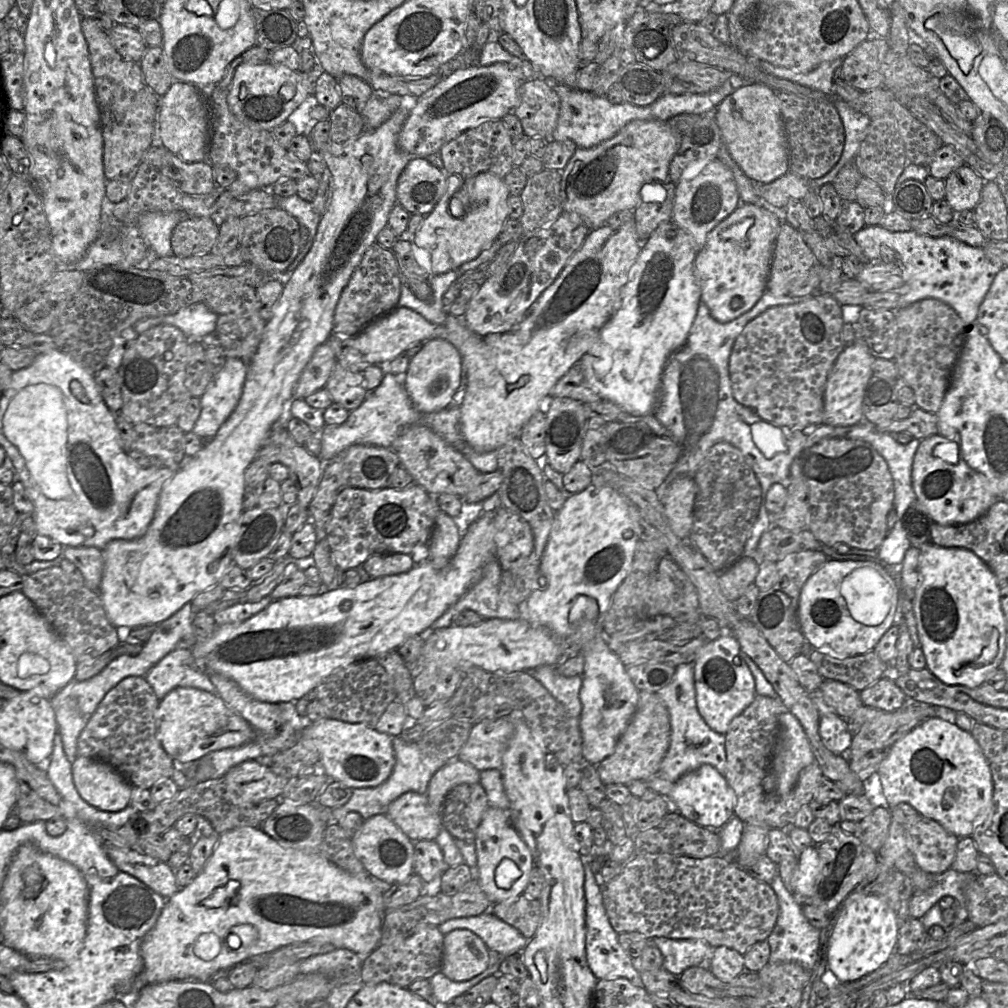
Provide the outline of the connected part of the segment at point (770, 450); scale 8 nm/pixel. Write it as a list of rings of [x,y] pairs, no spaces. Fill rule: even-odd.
[[[765,291],[755,306],[740,317],[728,323],[715,320],[707,305],[701,301],[686,343],[669,358],[661,379],[660,397],[653,412],[655,418],[668,430],[681,447],[681,455],[667,475],[664,482],[655,489],[661,499],[668,485],[679,477],[693,477],[698,466],[709,449],[718,442],[727,442],[738,448],[752,468],[761,488],[761,503],[759,514],[745,543],[744,556],[757,556],[757,547],[762,535],[772,526],[772,517],[764,506],[765,496],[775,483],[786,483],[789,479],[790,466],[803,450],[813,446],[823,439],[848,438],[868,442],[886,461],[894,484],[894,505],[897,521],[888,532],[877,551],[861,552],[861,556],[878,557],[885,566],[900,566],[910,543],[902,518],[908,507],[917,500],[912,486],[912,465],[920,440],[913,438],[907,444],[900,444],[888,433],[880,432],[874,425],[863,420],[851,426],[830,426],[826,424],[809,425],[802,430],[791,430],[787,427],[778,428],[781,431],[776,439],[763,443],[763,448],[769,456],[765,456],[752,439],[751,425],[765,422],[753,410],[738,403],[732,393],[729,376],[729,357],[739,334],[745,326],[767,309],[781,305],[791,305],[806,297],[781,296],[776,297]]]

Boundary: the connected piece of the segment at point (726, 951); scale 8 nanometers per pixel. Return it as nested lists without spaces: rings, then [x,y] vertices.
[[[717,946],[709,954],[706,963],[709,970],[723,982],[730,982],[744,970],[744,954],[727,946]]]

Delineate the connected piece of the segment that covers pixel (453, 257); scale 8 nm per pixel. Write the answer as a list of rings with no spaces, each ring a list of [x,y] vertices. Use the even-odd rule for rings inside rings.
[[[482,172],[473,177],[463,178],[457,174],[449,174],[446,179],[446,190],[432,212],[425,216],[420,228],[415,233],[412,252],[417,263],[427,271],[429,276],[436,276],[451,270],[456,270],[465,262],[476,258],[483,249],[488,247],[498,238],[508,216],[509,190],[503,180],[492,173]],[[462,187],[466,188],[469,205],[465,208],[462,217],[453,217],[449,212],[449,205],[455,193]]]

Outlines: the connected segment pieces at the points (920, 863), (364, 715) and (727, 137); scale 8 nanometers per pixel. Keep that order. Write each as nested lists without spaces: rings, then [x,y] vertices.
[[[925,817],[904,828],[908,849],[918,869],[939,875],[952,867],[960,840],[957,836]]]
[[[376,658],[363,659],[338,670],[310,691],[312,700],[319,700],[327,709],[327,718],[375,727],[387,706],[395,701],[392,679]]]
[[[762,83],[735,89],[717,106],[715,120],[731,157],[751,180],[769,184],[790,172],[788,139],[776,91]]]

